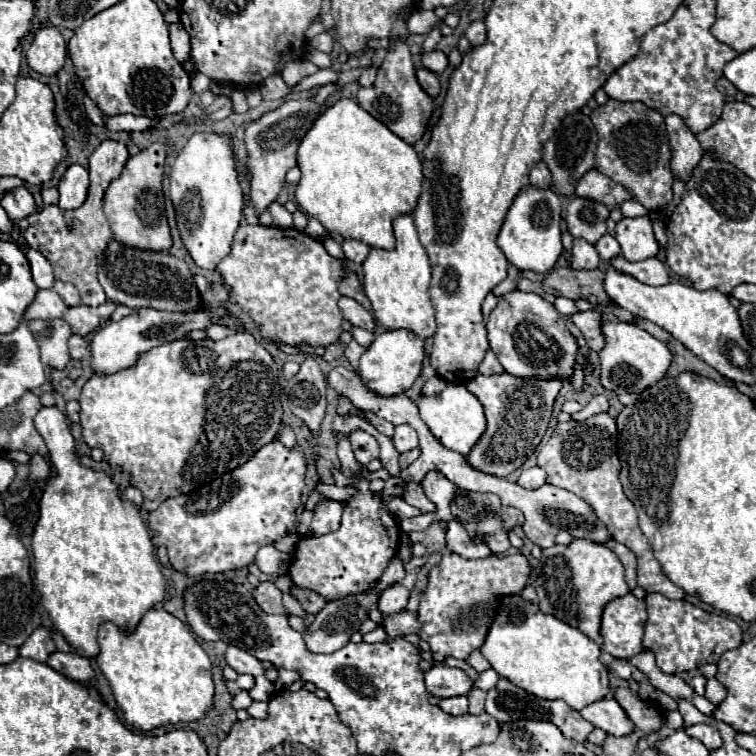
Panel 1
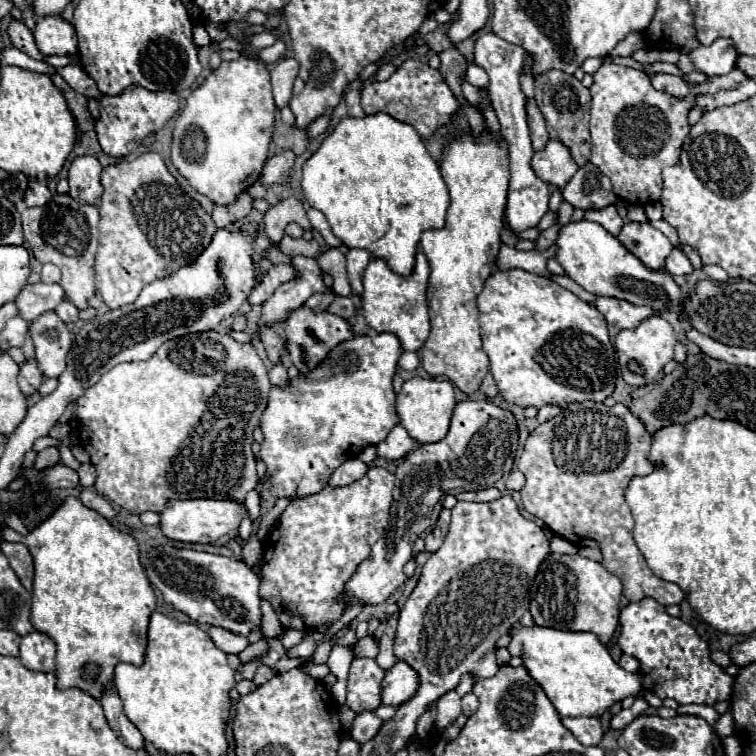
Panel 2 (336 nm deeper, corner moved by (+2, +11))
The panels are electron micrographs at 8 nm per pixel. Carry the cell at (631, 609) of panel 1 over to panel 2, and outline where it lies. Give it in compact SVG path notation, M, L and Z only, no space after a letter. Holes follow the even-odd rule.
M643 598L641 602L629 604L621 610L621 634L619 648L639 660L639 672L643 690L653 692L661 700L673 698L679 704L707 704L715 706L721 700L731 698L733 676L729 676L721 666L711 660L711 650L697 632L679 618L665 612L661 604L653 598Z

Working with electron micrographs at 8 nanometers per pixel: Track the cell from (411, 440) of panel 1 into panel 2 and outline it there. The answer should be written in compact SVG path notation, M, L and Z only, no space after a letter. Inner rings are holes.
M397 424L389 436L377 444L377 456L385 458L385 460L399 460L403 456L407 456L413 450L415 442L411 440L411 436L407 434L407 430Z

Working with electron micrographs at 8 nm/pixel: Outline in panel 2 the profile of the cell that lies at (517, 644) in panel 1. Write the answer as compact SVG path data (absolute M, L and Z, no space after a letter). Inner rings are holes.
M517 626L511 630L511 634L513 640L507 646L511 656L523 658L531 678L539 682L561 716L601 716L615 702L621 702L627 696L637 696L643 690L641 680L631 672L625 672L591 632L563 632L541 626Z

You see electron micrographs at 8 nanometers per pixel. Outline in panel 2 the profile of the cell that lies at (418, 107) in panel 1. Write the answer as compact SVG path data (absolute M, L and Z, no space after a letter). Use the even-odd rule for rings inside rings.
M405 60L389 80L369 82L361 90L361 106L367 114L385 112L399 122L411 124L421 138L429 138L439 126L449 126L459 110L459 102L445 84L439 70L421 60Z

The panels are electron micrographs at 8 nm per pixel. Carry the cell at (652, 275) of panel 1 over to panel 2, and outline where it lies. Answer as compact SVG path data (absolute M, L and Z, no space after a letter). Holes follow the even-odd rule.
M673 250L667 258L667 264L665 264L665 270L669 274L691 274L693 272L693 266L689 262L689 258L681 252L681 250Z

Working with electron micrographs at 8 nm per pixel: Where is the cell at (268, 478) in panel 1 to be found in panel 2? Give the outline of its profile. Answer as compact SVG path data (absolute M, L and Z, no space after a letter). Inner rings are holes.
M169 500L161 512L161 530L171 540L223 546L237 536L243 516L247 516L247 508L235 500Z

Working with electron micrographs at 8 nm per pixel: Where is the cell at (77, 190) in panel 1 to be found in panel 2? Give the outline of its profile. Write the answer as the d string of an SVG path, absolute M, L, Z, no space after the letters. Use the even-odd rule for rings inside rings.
M79 156L69 168L69 196L79 204L97 204L103 186L99 182L103 166L93 156Z

